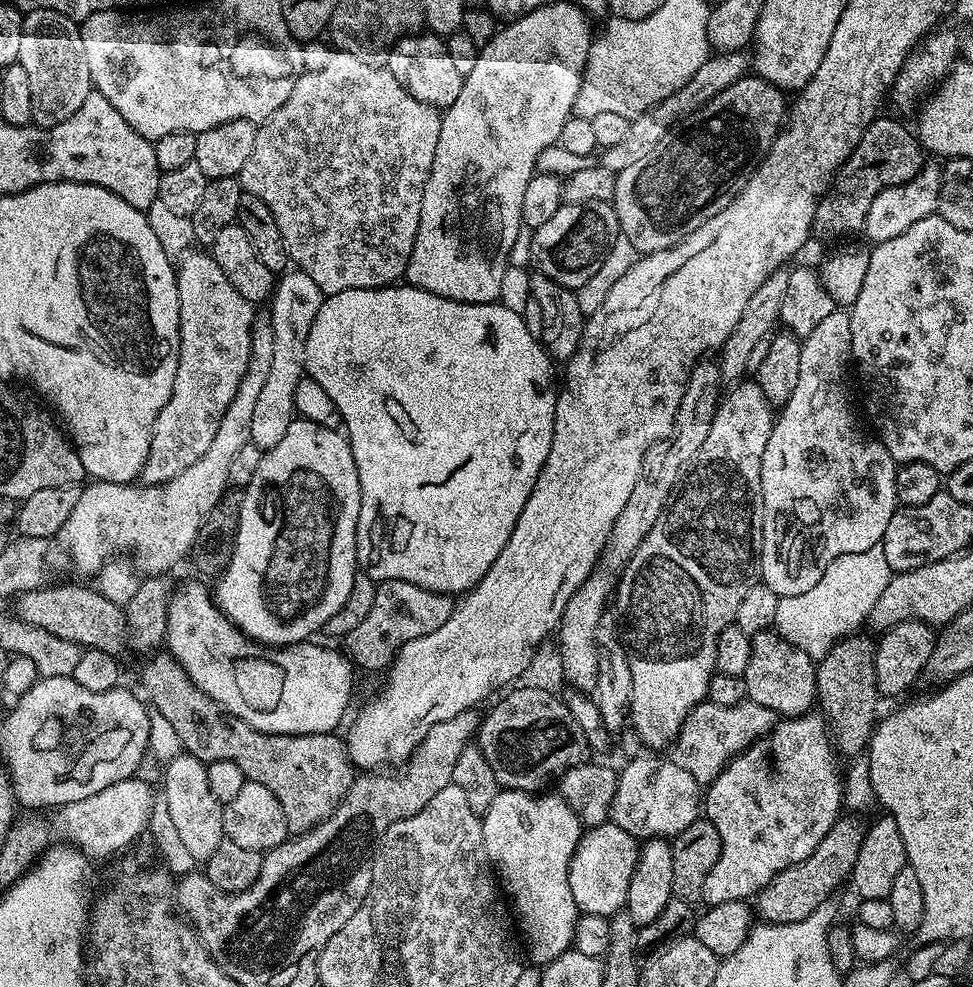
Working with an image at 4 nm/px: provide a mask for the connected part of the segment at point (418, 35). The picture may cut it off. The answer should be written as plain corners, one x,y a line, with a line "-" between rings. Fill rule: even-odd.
427,30
401,36
387,49
386,56
388,72
394,74
394,78
398,78
398,83
414,98
418,98
418,102
426,102
432,108
443,110
458,99
464,76
458,74
454,61
450,59
445,37
436,36

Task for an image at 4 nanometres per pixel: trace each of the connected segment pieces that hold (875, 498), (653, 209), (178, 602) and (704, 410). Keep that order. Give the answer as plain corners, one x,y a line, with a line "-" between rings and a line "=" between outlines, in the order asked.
834,310
808,336
803,337
800,346
800,361
798,362
798,382
794,385
794,394
779,409
773,419
770,430
770,442
766,442
766,450
760,459
760,477
762,478
762,502
764,503
764,536
760,539
760,578
776,596
793,596
810,590
822,578
826,566
834,562
842,554
858,554
862,550
877,547
886,534
886,526
890,526
890,518
896,513
896,470
897,463
886,450
886,446
878,438
867,436
856,421
856,412
852,409
852,400
848,397
848,388
844,379
850,376
850,361
852,358
852,339
850,338
850,315
844,310
=
749,74
734,86
722,90
693,116
676,124
646,158
638,158
634,166
616,173
616,185
610,201
620,223
620,235
630,238
637,254
666,250
682,238
694,234
702,222
710,222
714,214
726,210
743,190
758,166
766,158
774,138
786,123
786,96
761,76
=
184,584
175,589
172,593
172,601
168,603
168,634
166,637
166,650
186,670
186,674
198,686
198,690
206,693
219,708
223,708
229,717
246,722
254,726
254,730
265,732
266,734
286,734
287,736
297,736
298,734
322,734
323,732
335,733
336,727
340,724
340,719
344,716
344,711
348,708
348,703
352,700
352,672
354,665
343,651
335,652
332,648
327,648
324,644
317,642
305,642
302,644
288,644
284,648
273,648
266,644
258,644
252,640
233,620
222,611
220,605
216,603
210,588
204,584
=
705,358
692,368
692,374
686,386
686,394
682,394
678,414
674,414
674,426
670,430
670,434
666,439
659,440
657,444
650,446
650,450
642,462
642,471
638,473
638,482
634,485
633,492
630,493
630,499
626,502
626,506
622,506
622,514
618,514
618,518
614,521
614,526
606,538
606,546
600,555
599,564
588,575
586,582
582,582
580,589
566,602
566,610
562,614
558,629
558,637
560,636
560,668
564,671
565,678
576,687
573,689
577,693
592,694
596,691
596,679
598,678
596,631
602,614
609,607
608,599
612,596
612,587
618,584
618,577
623,573
625,566
628,565
628,559
638,550
638,546
646,538
646,534
650,534
650,530
654,530
654,522
658,522
662,510
666,507
668,501
672,499
678,485
681,483
686,469
696,459
702,442
706,442
706,434
710,434
712,419
716,416
718,403
722,398
722,388
720,392
720,384
722,385
720,366
719,363
712,361
711,364
710,361
711,359

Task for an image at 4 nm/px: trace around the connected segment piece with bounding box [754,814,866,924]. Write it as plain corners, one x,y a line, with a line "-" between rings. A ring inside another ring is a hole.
852,814
841,815
840,819
834,822
834,826
830,826
826,838
822,838
822,842
818,842
814,854
810,854
810,858
806,858
802,862
782,870
782,874
775,876
761,890
754,900
754,908
761,921
769,924
802,922
802,918
810,918
810,914
814,914
814,910
818,910
818,906
829,903
833,899
832,895
843,884
845,887
849,883
852,871
854,870
854,862
858,862
858,850
862,850
862,838
866,831
865,825
863,823
861,825
856,824
855,819
857,820
857,817

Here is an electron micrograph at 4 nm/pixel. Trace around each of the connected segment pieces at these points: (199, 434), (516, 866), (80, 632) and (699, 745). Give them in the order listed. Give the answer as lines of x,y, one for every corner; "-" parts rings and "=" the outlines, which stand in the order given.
192,250
179,257
176,268
176,285
178,286
178,306
180,307
180,353
178,354
178,374
174,374
174,390
158,414
156,433
152,436
148,457
144,463
142,480
144,484
164,484
172,480
186,466
194,466
206,450
210,450
210,442
214,442
214,434
218,434
218,422
226,414
230,402
234,402
234,394
238,394
238,386
248,369
252,357
250,342
252,341
252,325
257,323
257,309
222,274
222,266
214,262
207,251
=
500,790
490,803
490,808
482,815
484,845
488,860
502,885
503,895
514,913
514,920
518,925
519,935
522,937
523,951
527,959
529,956
533,960
529,961
536,966
549,964
551,960
572,948
578,909
574,902
574,894
570,894
568,871
570,858
576,847
580,845
582,835
581,820
559,794
540,795
544,794
=
66,584
62,588
45,586
34,592
20,593
15,604
15,615
25,623
68,639
81,649
97,648
119,657
120,651
129,643
125,609
110,602
110,598
96,591
95,587
83,588
80,584
=
745,698
734,706
718,706
711,702
699,704
685,718
680,733
670,745
670,759
673,764
682,766
700,785
712,784
718,774
740,752
745,752
756,740
772,731
778,723
774,710
758,706
758,702

